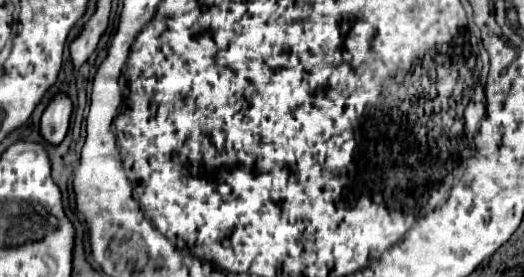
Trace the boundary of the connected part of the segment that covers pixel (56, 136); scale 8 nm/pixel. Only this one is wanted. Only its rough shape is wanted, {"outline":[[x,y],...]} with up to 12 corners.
{"outline":[[53,97],[41,117],[41,137],[57,147],[69,129],[69,97]]}

